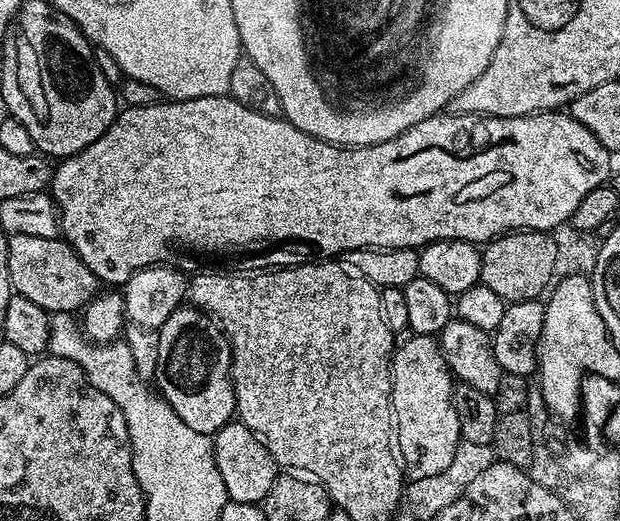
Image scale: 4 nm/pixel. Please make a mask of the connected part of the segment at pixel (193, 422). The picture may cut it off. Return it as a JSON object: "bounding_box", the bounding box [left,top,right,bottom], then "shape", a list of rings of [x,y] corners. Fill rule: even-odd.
{"bounding_box":[155,304,236,436],"shape":[[[190,304],[173,311],[158,331],[160,351],[155,374],[158,393],[193,432],[213,436],[236,417],[231,345],[226,334],[218,322]]]}

